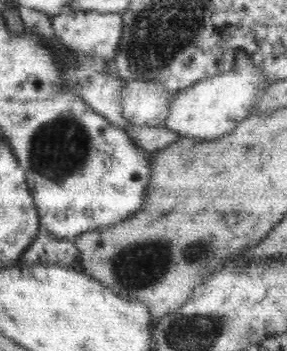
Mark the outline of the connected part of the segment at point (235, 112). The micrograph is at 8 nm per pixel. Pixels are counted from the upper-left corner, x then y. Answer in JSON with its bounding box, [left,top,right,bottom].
[162,51,268,141]

